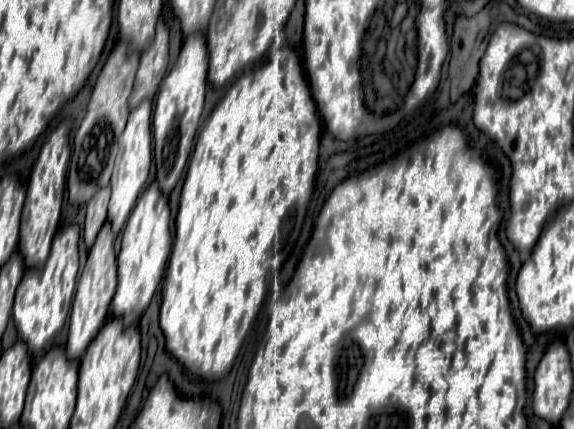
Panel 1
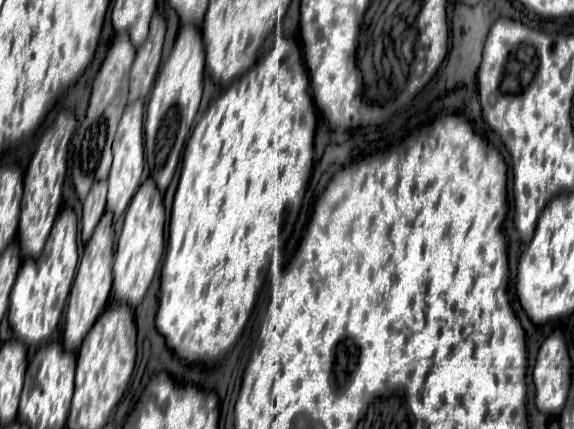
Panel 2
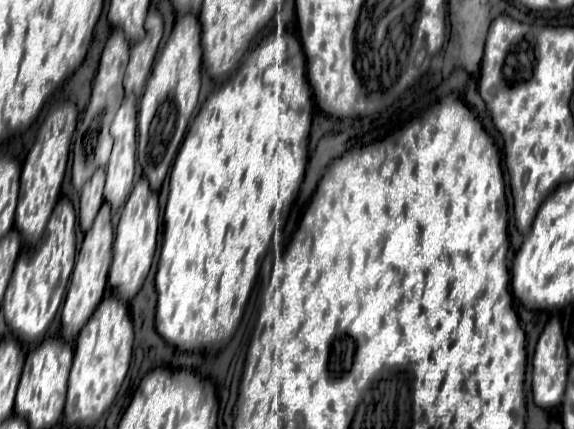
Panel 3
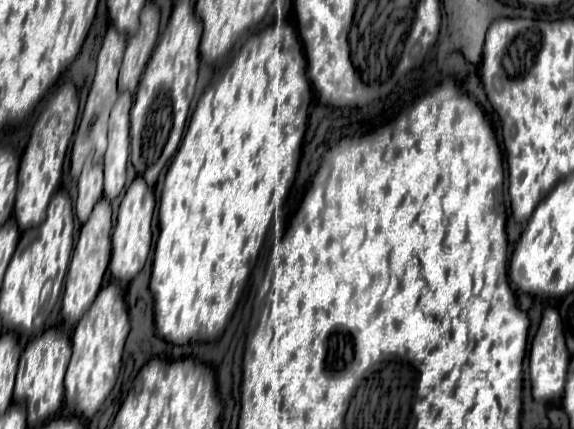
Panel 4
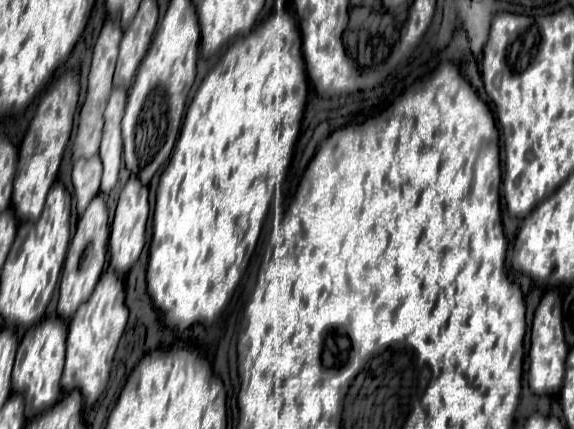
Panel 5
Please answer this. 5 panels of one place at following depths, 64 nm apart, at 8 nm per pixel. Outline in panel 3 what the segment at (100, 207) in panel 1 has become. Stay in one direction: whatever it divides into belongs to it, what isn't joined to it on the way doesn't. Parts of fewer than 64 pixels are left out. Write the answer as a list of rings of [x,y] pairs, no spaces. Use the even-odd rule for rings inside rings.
[[[98,168],[82,188],[82,194],[80,194],[80,228],[84,232],[90,228],[100,204],[104,202],[104,198],[102,198],[104,180],[106,180],[106,174],[102,168]]]

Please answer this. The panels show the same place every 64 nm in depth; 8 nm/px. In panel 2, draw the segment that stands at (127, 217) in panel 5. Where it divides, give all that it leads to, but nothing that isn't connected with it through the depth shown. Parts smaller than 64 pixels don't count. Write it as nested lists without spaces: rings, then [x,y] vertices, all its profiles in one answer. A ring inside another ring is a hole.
[[[152,178],[140,184],[136,190],[130,206],[124,214],[124,226],[118,238],[116,254],[114,254],[114,284],[112,284],[112,298],[114,302],[138,306],[160,268],[160,258],[164,252],[164,206],[162,194],[156,190]]]

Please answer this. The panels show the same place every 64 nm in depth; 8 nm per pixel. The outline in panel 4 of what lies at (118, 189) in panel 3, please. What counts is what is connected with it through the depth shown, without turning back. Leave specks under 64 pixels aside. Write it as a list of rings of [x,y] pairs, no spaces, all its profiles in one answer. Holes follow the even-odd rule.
[[[120,92],[112,106],[108,120],[108,148],[104,154],[104,198],[114,200],[126,182],[126,164],[130,154],[128,138],[128,112],[132,106],[132,94]]]

